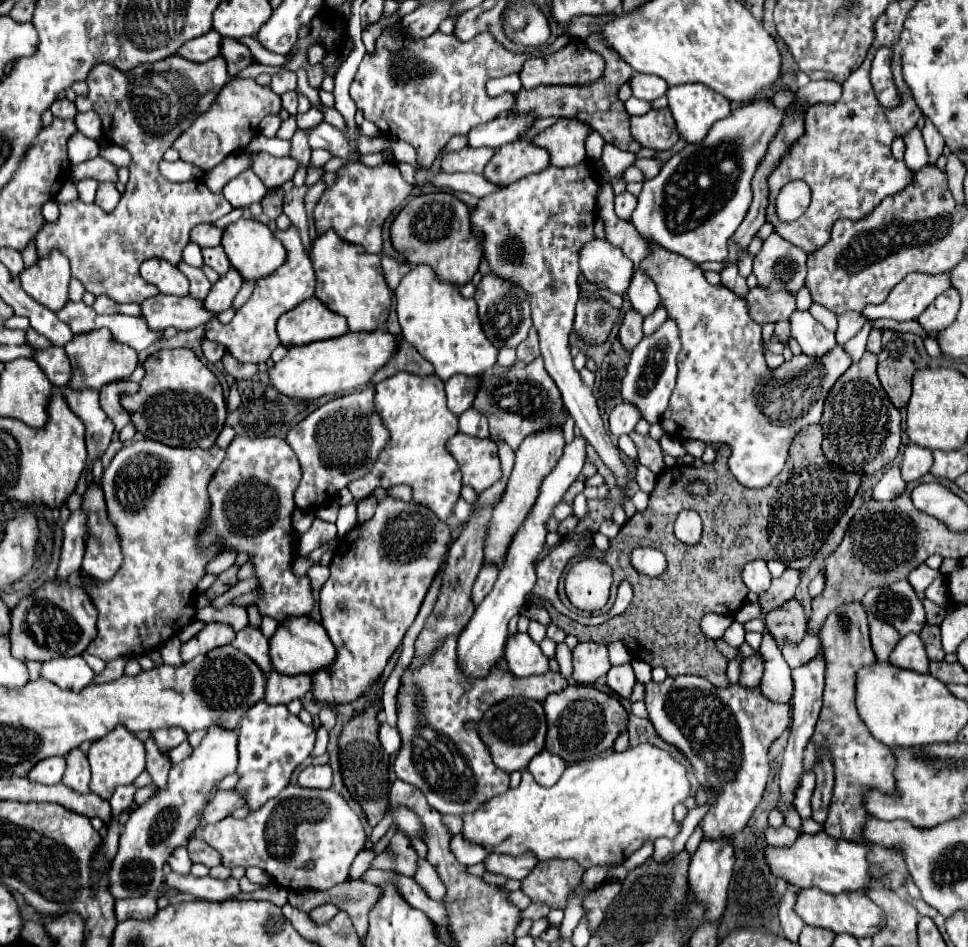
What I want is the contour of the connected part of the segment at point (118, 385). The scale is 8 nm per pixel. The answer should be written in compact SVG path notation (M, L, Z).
M128 380L110 382L100 390L100 406L108 414L108 418L116 424L118 432L130 422L128 410L124 410L120 404L120 396L134 394L136 390L138 390L138 382L128 382Z

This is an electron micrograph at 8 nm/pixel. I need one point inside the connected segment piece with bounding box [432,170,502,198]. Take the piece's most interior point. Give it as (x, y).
(475, 184)

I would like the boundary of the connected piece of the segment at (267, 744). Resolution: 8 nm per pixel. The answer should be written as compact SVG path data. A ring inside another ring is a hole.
M264 700L256 702L256 706L248 708L238 730L238 748L240 748L240 764L238 764L238 784L236 792L244 796L250 810L258 810L274 798L282 788L290 784L290 778L296 768L312 754L316 742L316 730L304 724L298 716L290 714L284 704L268 705Z

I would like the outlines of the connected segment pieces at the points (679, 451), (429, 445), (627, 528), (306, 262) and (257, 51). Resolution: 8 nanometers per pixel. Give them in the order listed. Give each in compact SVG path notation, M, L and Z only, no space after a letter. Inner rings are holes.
M664 434L664 436L662 436L660 446L662 446L662 452L664 452L664 454L670 454L670 456L674 456L674 458L678 458L678 456L682 456L682 454L687 454L687 451L682 448L680 440L672 438L670 434Z
M408 372L394 374L384 382L376 384L376 410L390 430L392 440L380 454L374 468L360 480L348 484L353 500L339 509L337 534L344 537L356 523L356 505L372 494L376 488L388 488L392 484L410 484L414 490L414 502L428 506L442 522L452 518L454 502L460 498L460 470L452 454L446 450L450 436L458 432L458 416L446 406L444 382L440 376L416 376Z
M820 424L800 430L792 440L784 470L760 490L740 486L740 482L732 478L726 464L730 456L728 446L720 446L716 460L702 468L680 464L666 468L656 480L648 508L620 528L622 532L610 540L608 552L600 552L596 546L582 552L582 556L598 556L612 568L618 566L620 580L628 580L634 586L630 608L606 620L606 624L584 626L548 606L552 622L566 634L574 634L580 642L592 640L608 644L620 640L634 658L650 666L666 668L668 676L696 674L710 680L714 686L728 686L728 662L716 650L714 640L708 640L700 632L700 618L706 612L734 614L734 552L756 552L756 558L782 560L788 568L804 570L824 544L832 526L846 512L860 486L860 474L848 474L824 458L822 440L824 432ZM698 478L706 480L710 486L706 498L692 498L684 492L684 486ZM682 510L696 510L702 518L704 532L696 546L686 546L674 536L674 520ZM636 546L652 546L666 554L668 570L662 578L652 580L634 572L630 566L630 552Z
M290 226L288 230L276 230L276 236L288 250L286 262L272 276L266 276L256 282L256 288L254 288L250 300L234 314L234 318L228 324L220 324L218 320L206 324L206 338L224 344L226 350L230 350L230 354L238 362L254 362L254 364L266 362L266 358L270 358L272 350L280 344L280 338L276 334L278 318L284 312L298 306L300 302L314 296L316 274L314 274L310 258L306 256L306 252L302 248L296 226Z
M242 37L239 42L246 44L258 63L270 66L281 66L288 61L288 56L275 54L263 48L254 37Z

